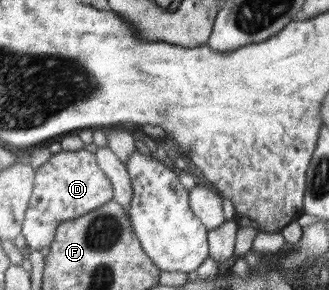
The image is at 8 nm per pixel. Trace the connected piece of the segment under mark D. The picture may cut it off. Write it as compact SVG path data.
M82 148L52 154L46 163L35 170L34 187L21 229L27 247L31 250L48 247L60 222L78 218L108 203L113 197L112 182L98 166L93 153Z

